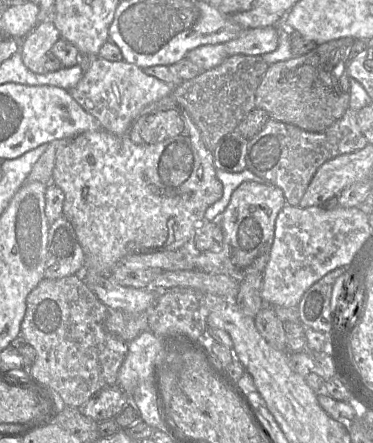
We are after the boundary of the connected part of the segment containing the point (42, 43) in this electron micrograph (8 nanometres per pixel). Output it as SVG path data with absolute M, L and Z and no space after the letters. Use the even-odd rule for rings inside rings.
M52 17L38 23L22 42L21 56L24 65L33 73L48 73L45 68L46 55L60 37Z

